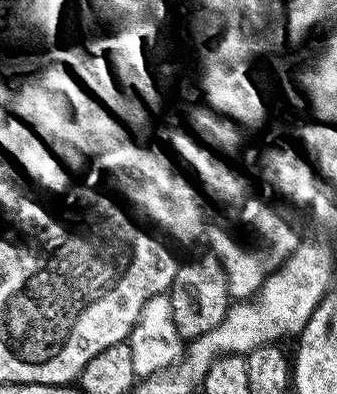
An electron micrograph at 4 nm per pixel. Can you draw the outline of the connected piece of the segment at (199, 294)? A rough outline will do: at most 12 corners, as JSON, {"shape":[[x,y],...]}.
{"shape":[[219,259],[178,264],[167,296],[182,339],[205,335],[231,304]]}

